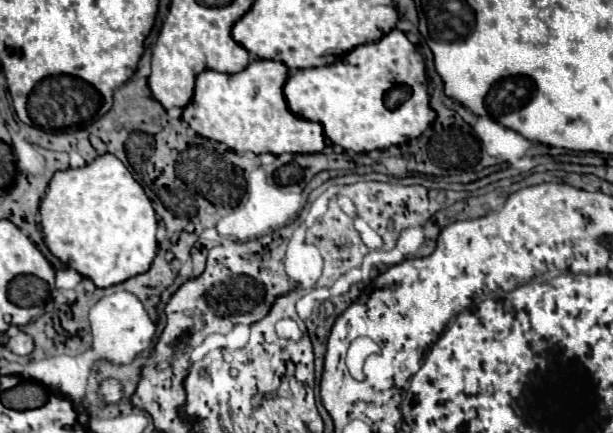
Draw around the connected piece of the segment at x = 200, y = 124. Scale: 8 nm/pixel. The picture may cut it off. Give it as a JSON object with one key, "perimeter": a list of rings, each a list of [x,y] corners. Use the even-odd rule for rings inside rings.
{"perimeter":[[[253,60],[245,70],[237,74],[205,70],[197,76],[195,94],[189,106],[183,110],[183,120],[189,122],[189,126],[197,134],[223,142],[235,152],[321,152],[325,148],[323,126],[319,122],[303,120],[289,110],[283,96],[283,86],[287,78],[287,66],[277,60]]]}

